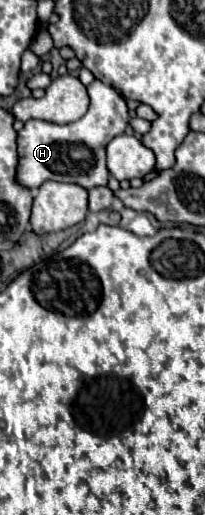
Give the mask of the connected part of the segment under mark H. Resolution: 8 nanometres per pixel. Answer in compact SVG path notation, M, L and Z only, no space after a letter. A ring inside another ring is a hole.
M94 80L88 84L90 108L88 112L70 124L54 124L42 120L28 120L18 132L18 184L34 190L46 180L72 182L86 190L94 186L106 186L110 172L106 168L106 144L128 128L126 100L108 84Z

